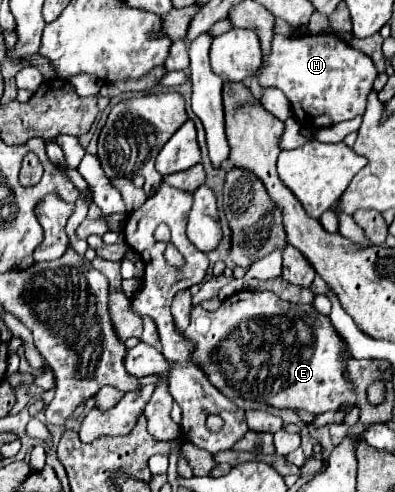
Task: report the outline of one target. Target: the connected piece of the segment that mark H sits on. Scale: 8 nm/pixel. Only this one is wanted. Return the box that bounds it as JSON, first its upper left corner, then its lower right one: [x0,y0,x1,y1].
[255,34,377,130]

